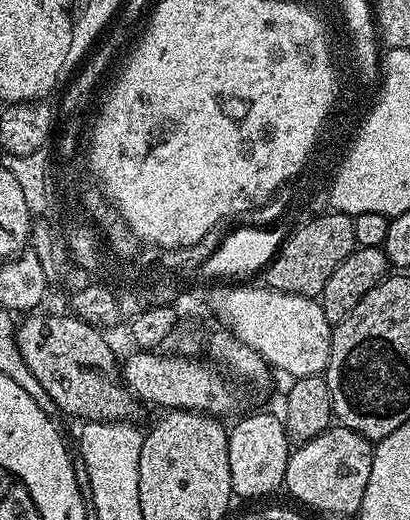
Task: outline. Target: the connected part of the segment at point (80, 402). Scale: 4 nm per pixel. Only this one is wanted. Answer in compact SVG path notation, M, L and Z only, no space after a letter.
M28 315L28 316L25 316L25 317L28 317L28 318L26 318L24 322L20 321L19 324L17 324L17 326L16 326L16 330L20 332L20 337L16 341L18 343L18 351L22 351L22 359L26 359L26 367L30 367L30 372L32 372L32 374L34 374L34 379L38 379L38 383L42 383L42 387L46 387L46 395L50 395L50 399L55 403L57 410L59 410L59 412L61 414L64 412L64 413L69 413L69 415L72 416L72 417L81 417L79 420L81 422L84 422L84 423L87 423L89 421L122 421L122 420L131 418L131 416L130 416L131 413L135 411L136 405L138 406L137 398L133 397L132 392L130 390L128 390L128 386L124 384L124 382L122 380L122 369L121 369L121 366L118 364L118 357L117 357L117 361L116 361L115 351L112 350L110 346L108 346L107 339L104 338L103 335L102 335L104 333L101 332L101 330L99 328L97 328L97 326L92 325L90 322L83 321L76 316L71 316L71 315L67 315L67 316Z

